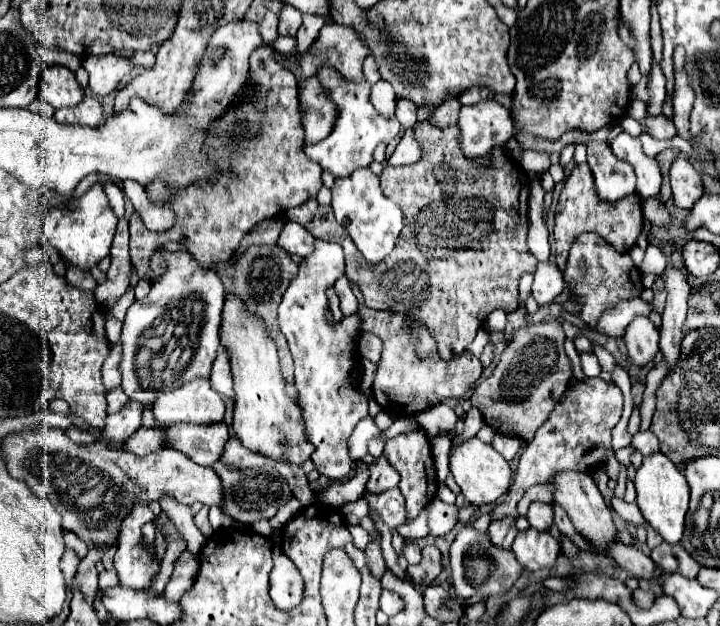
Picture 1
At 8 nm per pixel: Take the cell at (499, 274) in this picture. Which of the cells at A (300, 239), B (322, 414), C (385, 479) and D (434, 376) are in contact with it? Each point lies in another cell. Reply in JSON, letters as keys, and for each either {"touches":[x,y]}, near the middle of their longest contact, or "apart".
{"A":{"touches":[310,232]},"B":{"touches":[340,246]},"C":"apart","D":{"touches":[410,316]}}

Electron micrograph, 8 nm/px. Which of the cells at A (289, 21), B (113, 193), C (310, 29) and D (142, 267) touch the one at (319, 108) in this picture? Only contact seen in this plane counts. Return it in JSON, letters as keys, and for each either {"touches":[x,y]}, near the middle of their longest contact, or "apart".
{"A":"apart","B":"apart","C":"apart","D":{"touches":[299,110]}}

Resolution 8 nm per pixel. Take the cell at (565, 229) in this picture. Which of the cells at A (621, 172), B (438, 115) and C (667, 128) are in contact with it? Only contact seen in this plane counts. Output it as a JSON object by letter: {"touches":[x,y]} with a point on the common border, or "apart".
{"A":{"touches":[603,200]},"B":"apart","C":"apart"}

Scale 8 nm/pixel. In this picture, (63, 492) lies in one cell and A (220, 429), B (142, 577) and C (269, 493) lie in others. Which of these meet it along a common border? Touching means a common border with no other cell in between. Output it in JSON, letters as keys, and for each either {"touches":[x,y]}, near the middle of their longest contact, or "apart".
{"A":{"touches":[188,457]},"B":{"touches":[128,514]},"C":{"touches":[222,484]}}

